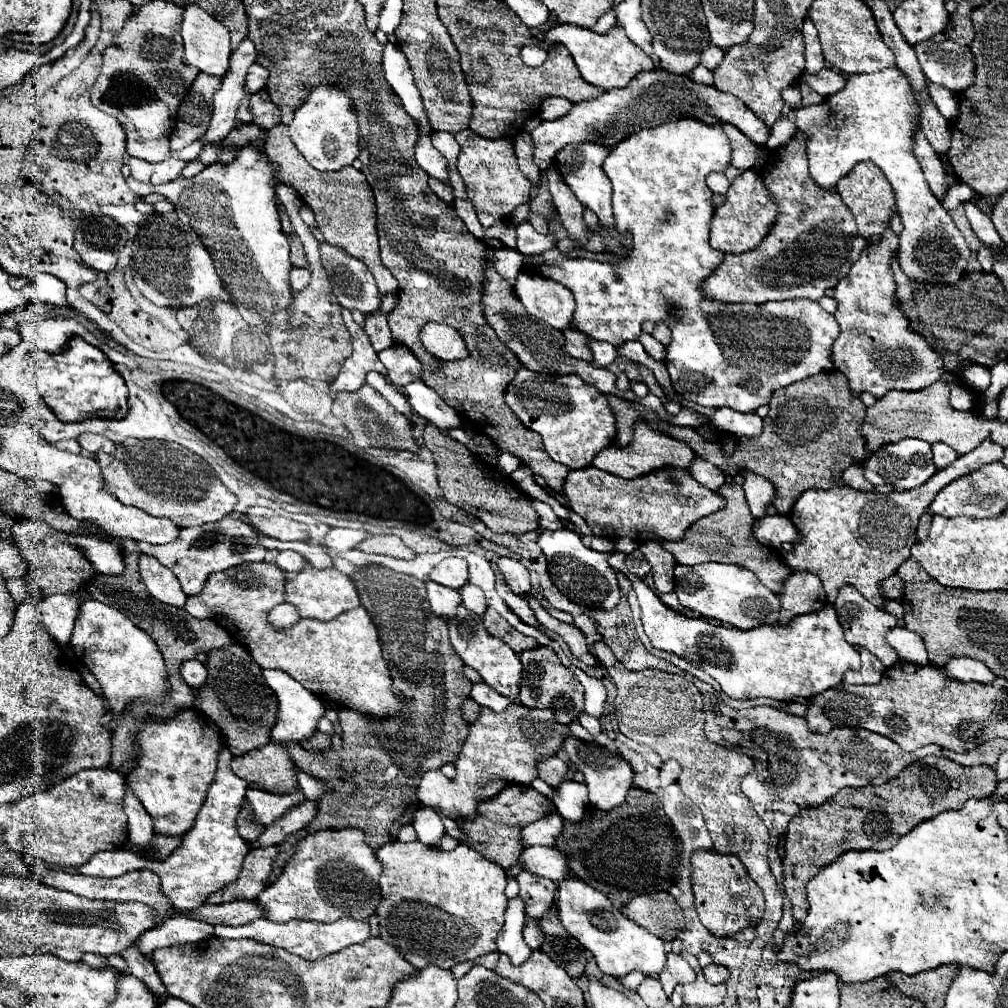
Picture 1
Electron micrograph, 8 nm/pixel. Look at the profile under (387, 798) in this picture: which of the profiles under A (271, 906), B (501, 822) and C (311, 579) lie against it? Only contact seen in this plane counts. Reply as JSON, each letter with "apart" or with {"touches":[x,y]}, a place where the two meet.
{"A":{"touches":[322,830]},"B":"apart","C":{"touches":[356,589]}}

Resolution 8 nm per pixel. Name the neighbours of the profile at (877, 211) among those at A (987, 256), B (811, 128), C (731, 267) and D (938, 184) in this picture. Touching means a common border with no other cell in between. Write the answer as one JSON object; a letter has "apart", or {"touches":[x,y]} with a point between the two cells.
{"A":"apart","B":{"touches":[881,172]},"C":{"touches":[851,214]},"D":"apart"}

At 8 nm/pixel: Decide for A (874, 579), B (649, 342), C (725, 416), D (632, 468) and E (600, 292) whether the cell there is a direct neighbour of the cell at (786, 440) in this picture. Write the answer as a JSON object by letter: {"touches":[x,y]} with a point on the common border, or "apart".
{"A":{"touches":[811,489]},"B":"apart","C":{"touches":[757,435]},"D":{"touches":[672,437]},"E":{"touches":[796,382]}}

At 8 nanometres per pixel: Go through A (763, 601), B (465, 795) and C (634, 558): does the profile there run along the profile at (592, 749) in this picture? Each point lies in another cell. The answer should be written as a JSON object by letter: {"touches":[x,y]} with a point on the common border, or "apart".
{"A":"apart","B":{"touches":[564,740]},"C":"apart"}

